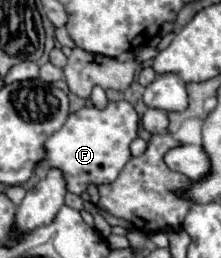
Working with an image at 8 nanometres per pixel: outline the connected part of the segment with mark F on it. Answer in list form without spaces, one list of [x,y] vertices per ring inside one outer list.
[[[108,102],[108,106],[104,110],[96,110],[94,106],[82,108],[74,114],[70,114],[68,120],[64,122],[64,126],[46,140],[46,144],[44,144],[46,154],[38,162],[38,168],[60,170],[64,176],[64,182],[66,182],[66,190],[72,194],[86,192],[90,184],[94,184],[94,186],[112,184],[118,178],[118,174],[122,172],[122,168],[126,166],[126,162],[132,158],[128,148],[130,148],[130,142],[136,138],[136,132],[138,132],[138,114],[132,108],[132,104],[128,104],[128,102]]]

